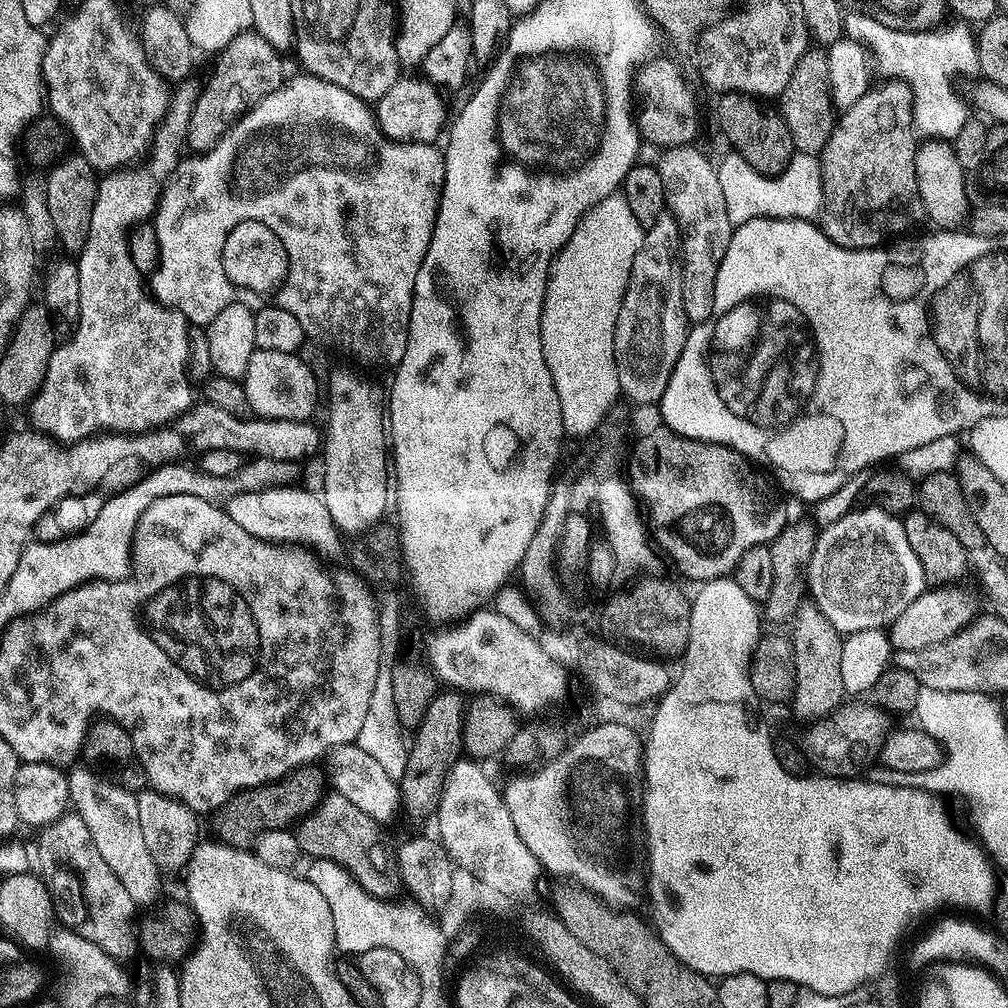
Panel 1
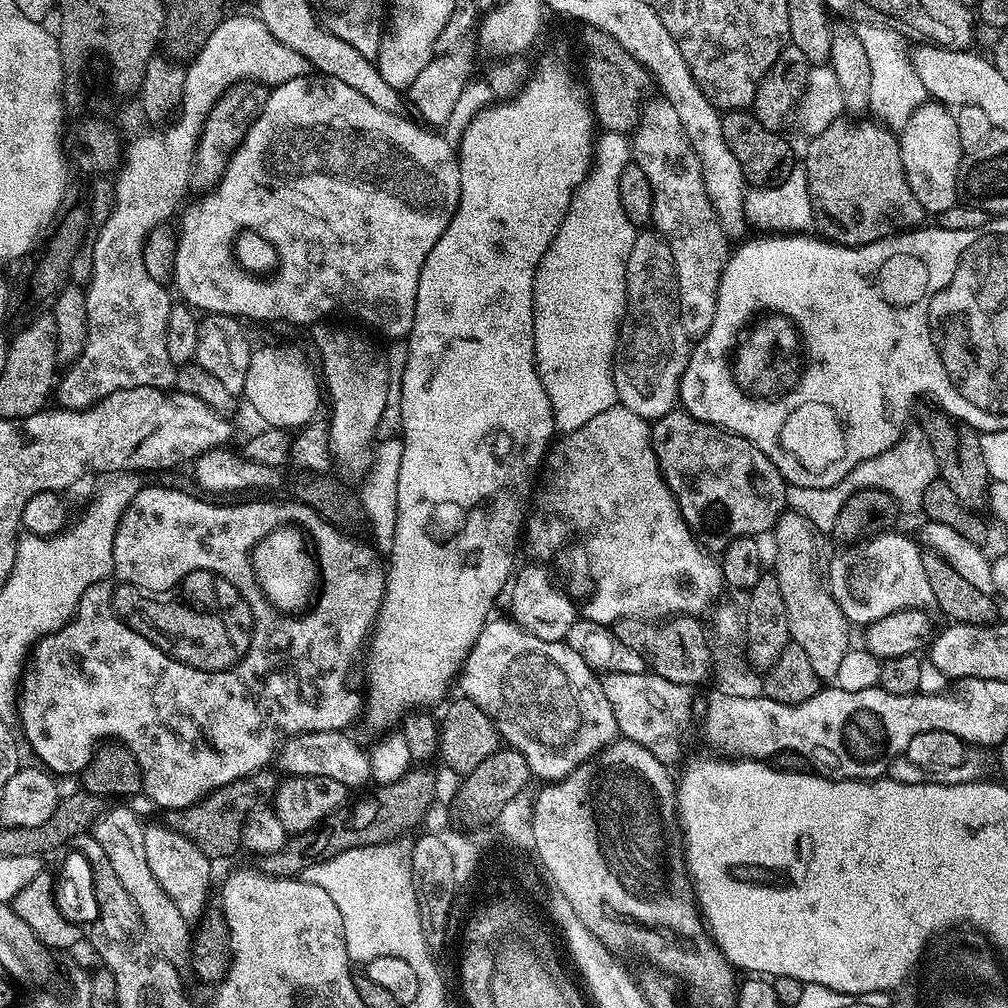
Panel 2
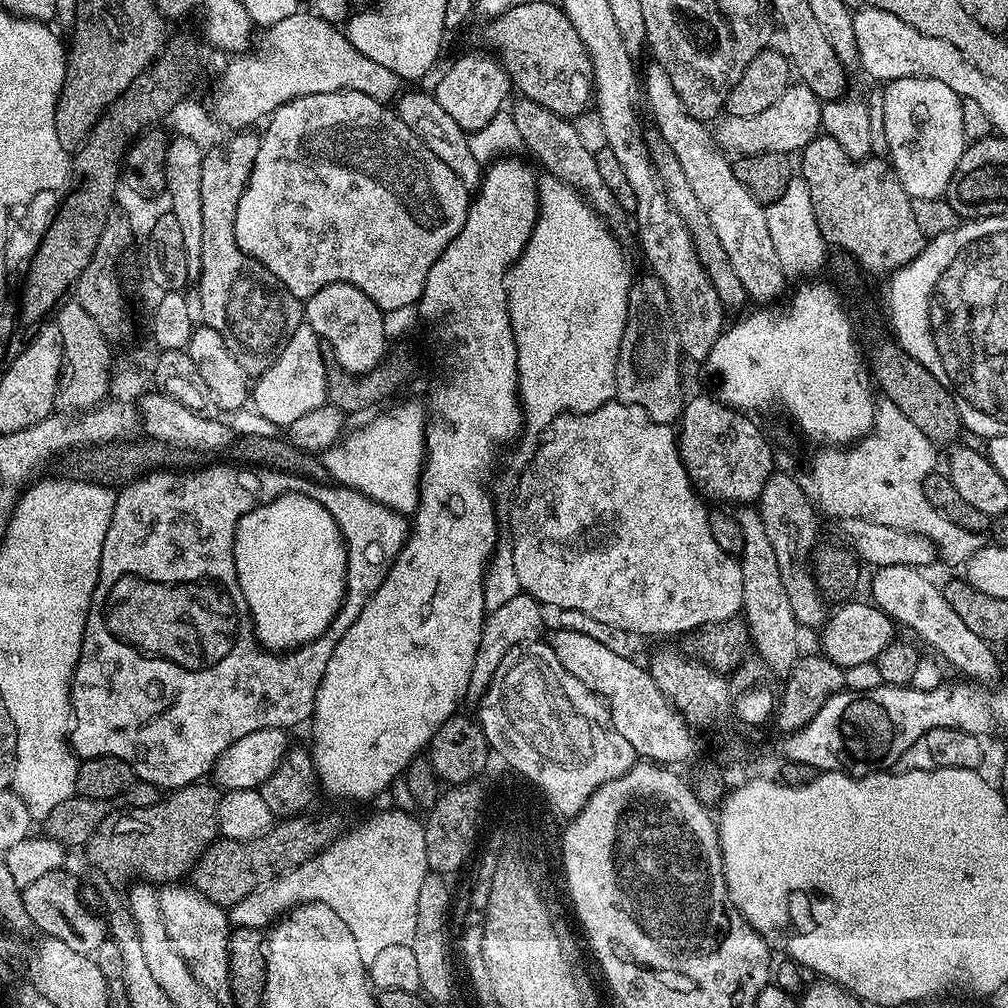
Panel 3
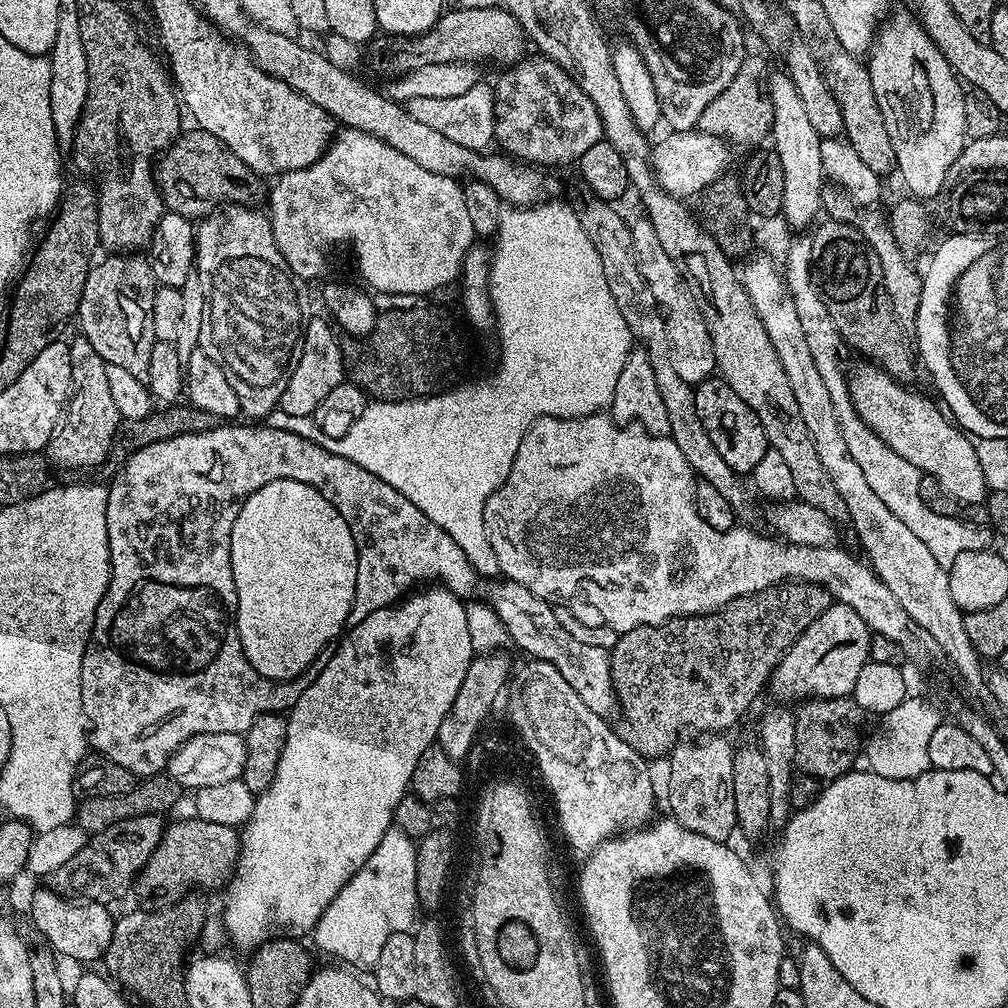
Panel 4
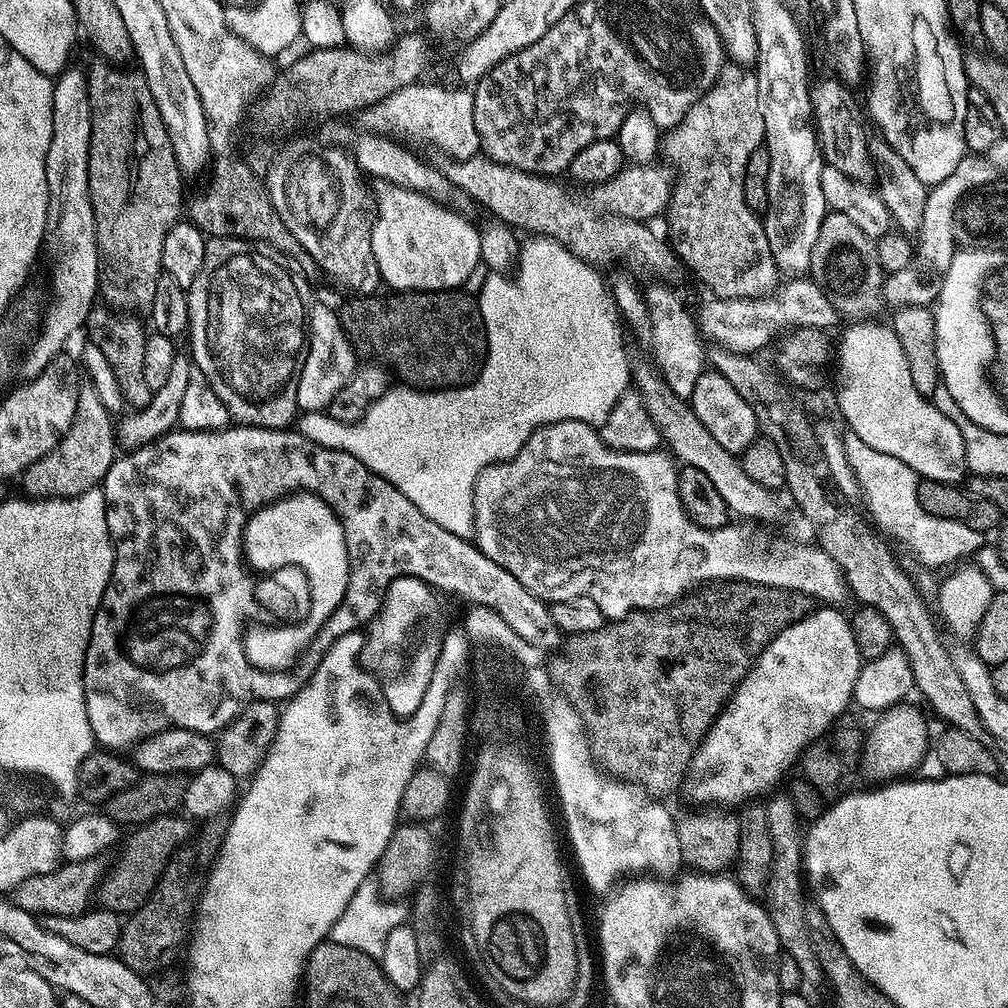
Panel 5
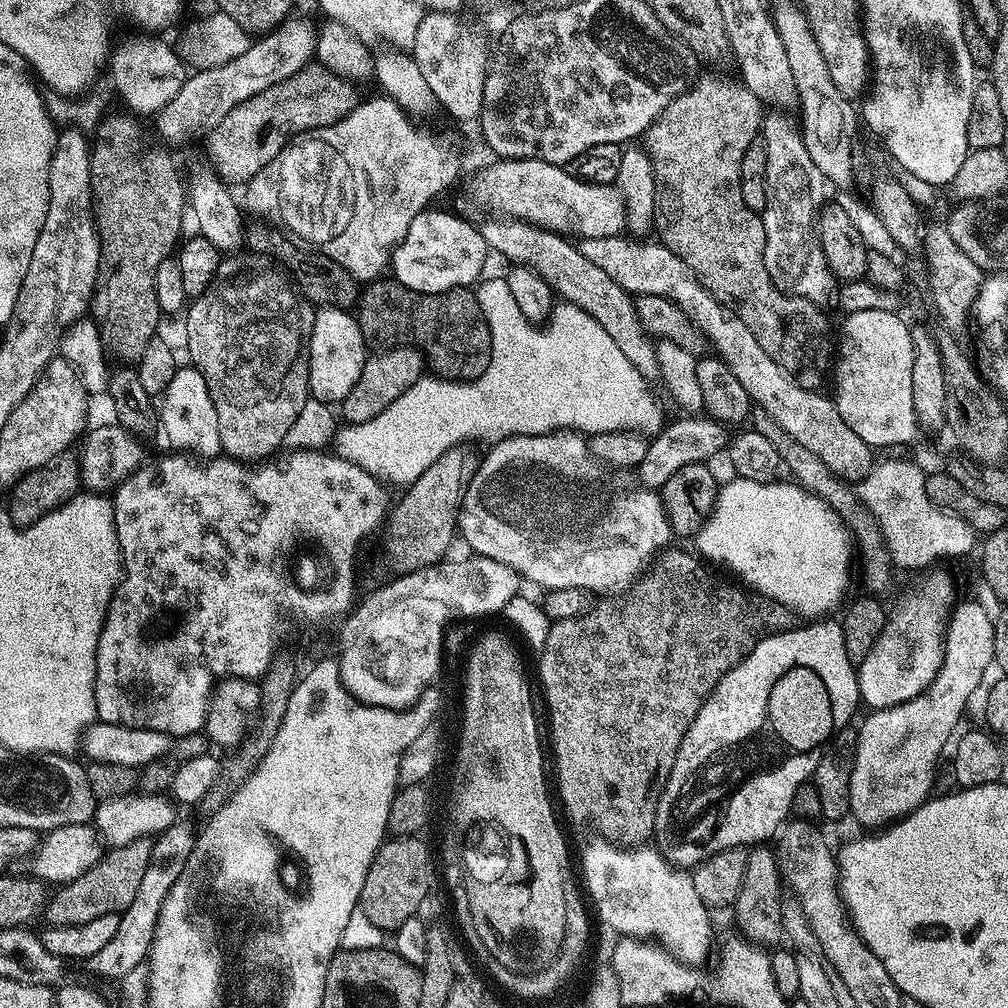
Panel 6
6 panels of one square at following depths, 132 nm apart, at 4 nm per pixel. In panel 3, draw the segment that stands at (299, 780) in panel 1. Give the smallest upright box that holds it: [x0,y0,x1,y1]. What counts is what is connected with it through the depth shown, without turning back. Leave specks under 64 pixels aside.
[86,782,221,886]

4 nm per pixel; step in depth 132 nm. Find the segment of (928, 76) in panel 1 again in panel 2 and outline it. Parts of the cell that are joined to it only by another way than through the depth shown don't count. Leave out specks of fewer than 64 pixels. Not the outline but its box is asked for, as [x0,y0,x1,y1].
[854,23,929,134]

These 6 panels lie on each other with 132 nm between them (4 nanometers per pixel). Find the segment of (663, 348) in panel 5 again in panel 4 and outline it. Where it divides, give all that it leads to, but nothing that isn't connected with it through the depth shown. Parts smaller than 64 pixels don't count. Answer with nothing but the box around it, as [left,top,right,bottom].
[631,218,716,386]

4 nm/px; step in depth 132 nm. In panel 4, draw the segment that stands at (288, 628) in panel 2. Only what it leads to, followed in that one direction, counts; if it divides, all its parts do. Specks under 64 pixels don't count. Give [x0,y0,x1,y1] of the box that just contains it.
[82,422,482,778]

